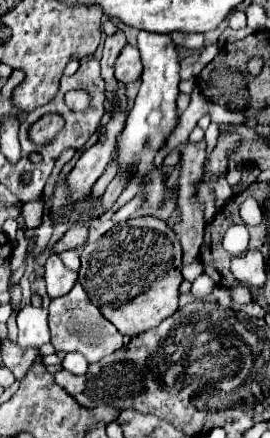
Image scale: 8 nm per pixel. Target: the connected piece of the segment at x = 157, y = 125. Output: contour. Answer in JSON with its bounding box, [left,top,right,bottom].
[116,31,180,207]

